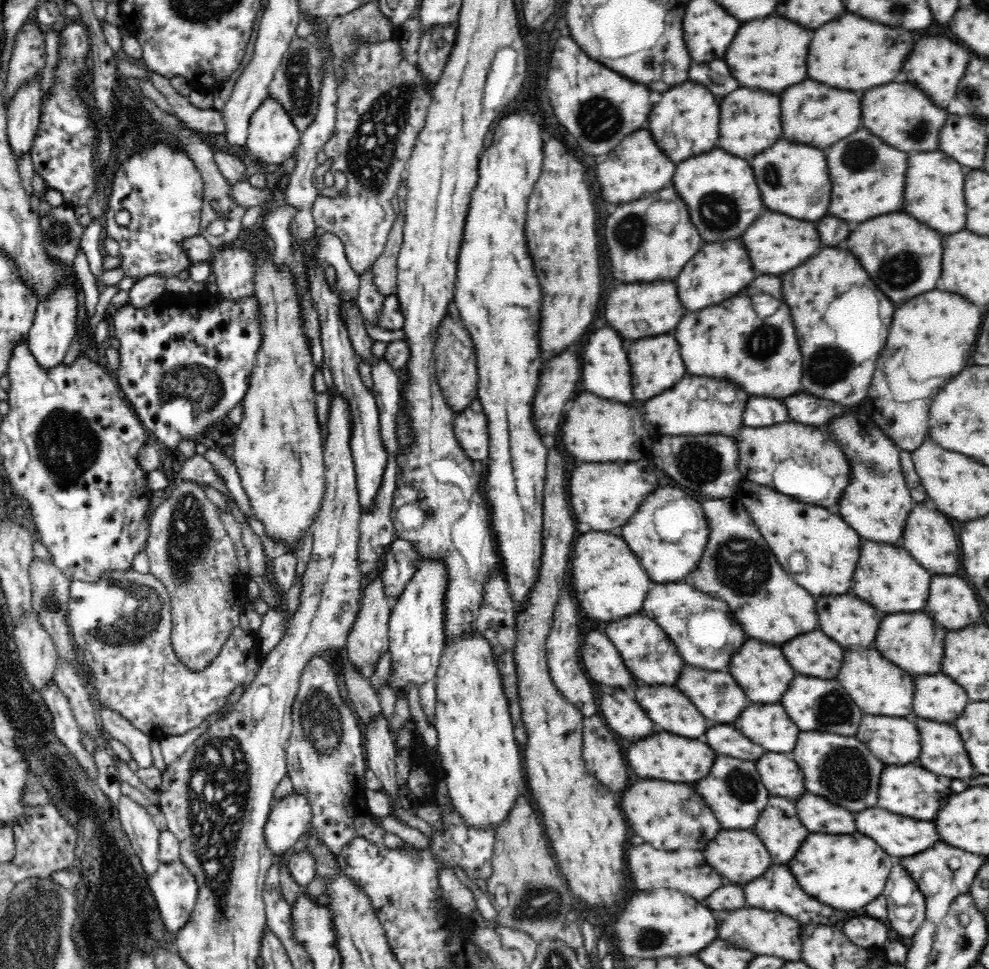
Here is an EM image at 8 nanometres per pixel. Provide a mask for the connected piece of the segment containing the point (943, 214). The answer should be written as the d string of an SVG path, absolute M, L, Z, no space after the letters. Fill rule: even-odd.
M911 152L909 162L904 211L942 234L964 229L968 210L964 198L964 166L944 152Z

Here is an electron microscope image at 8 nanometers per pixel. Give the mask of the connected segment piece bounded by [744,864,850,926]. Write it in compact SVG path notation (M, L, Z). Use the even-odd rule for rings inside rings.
M784 864L782 866L770 866L770 870L762 878L752 880L750 884L746 884L744 892L746 892L746 898L748 898L750 906L764 908L764 910L770 910L770 912L782 912L786 916L792 916L792 918L804 922L804 924L826 924L826 926L834 924L835 926L836 922L844 922L844 920L850 919L848 918L848 912L842 912L838 908L834 910L834 908L818 902L810 894L806 894L800 888L794 872Z

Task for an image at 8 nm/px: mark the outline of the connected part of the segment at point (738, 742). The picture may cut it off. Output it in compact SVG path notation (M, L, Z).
M720 724L706 732L706 742L720 754L734 756L740 760L758 760L764 754L764 748L754 744L750 738L740 734L736 728Z

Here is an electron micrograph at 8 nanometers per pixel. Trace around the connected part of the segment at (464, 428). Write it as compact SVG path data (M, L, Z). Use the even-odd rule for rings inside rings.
M479 399L455 413L453 432L470 460L484 462L488 458L487 420Z

